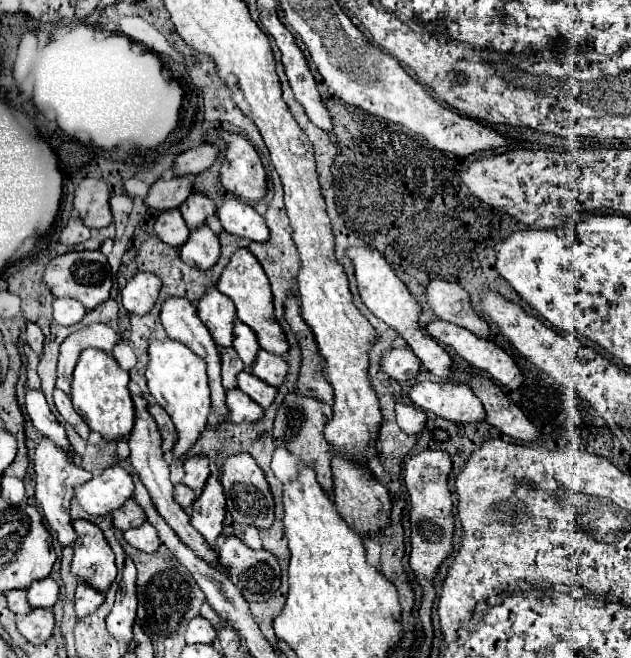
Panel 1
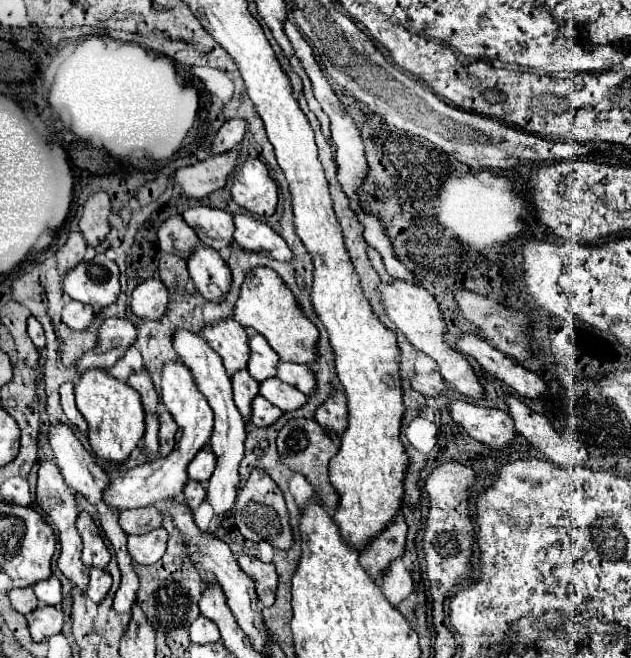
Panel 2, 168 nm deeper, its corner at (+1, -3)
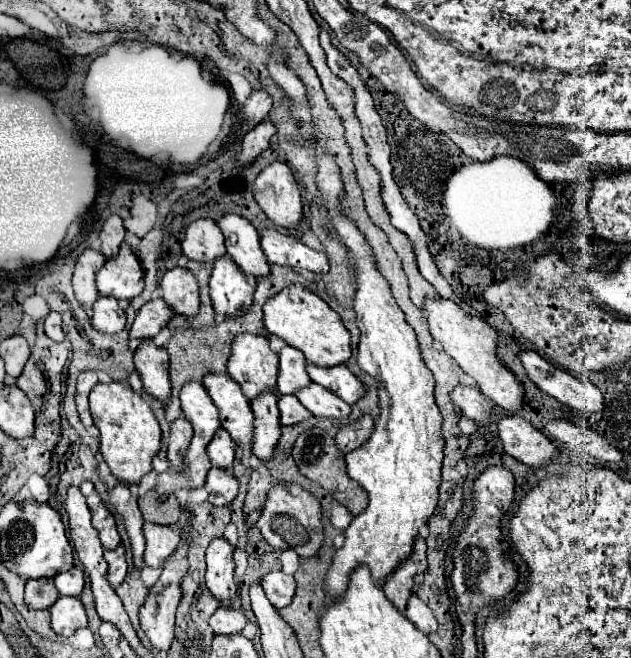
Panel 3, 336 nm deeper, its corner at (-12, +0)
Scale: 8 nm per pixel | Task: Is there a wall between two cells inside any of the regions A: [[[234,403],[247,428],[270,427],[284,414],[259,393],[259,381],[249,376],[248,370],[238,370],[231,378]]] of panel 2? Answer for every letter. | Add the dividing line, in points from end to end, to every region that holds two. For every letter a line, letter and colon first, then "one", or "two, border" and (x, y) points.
A: two, border (259, 394), (251, 402), (251, 412), (249, 414), (251, 426)

